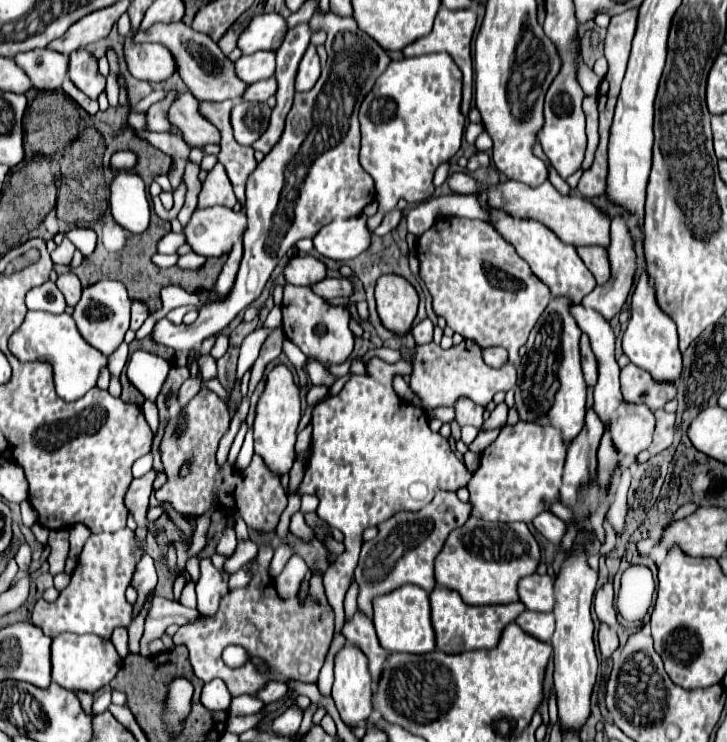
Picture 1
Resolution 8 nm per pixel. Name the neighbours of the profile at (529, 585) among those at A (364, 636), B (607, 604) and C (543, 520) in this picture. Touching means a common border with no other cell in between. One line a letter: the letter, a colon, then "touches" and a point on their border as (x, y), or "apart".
A: apart
B: apart
C: apart

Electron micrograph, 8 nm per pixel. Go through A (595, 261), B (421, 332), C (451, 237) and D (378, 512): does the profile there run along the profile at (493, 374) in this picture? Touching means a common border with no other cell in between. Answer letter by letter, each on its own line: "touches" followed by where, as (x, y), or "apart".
A: apart
B: touches (424, 343)
C: touches (475, 342)
D: touches (410, 365)

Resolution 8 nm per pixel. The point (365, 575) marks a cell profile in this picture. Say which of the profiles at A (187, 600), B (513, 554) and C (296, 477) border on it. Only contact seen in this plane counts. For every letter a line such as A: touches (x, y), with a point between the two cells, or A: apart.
A: apart
B: touches (442, 548)
C: apart

